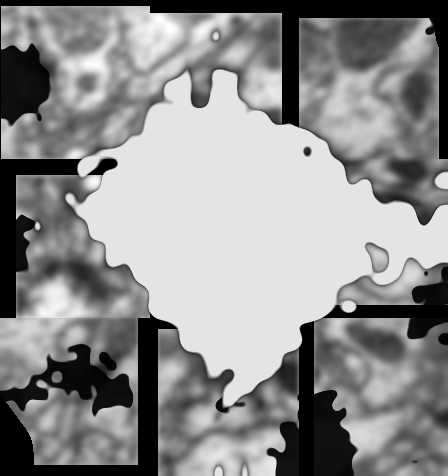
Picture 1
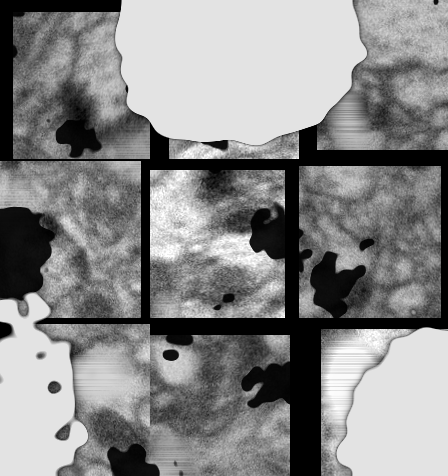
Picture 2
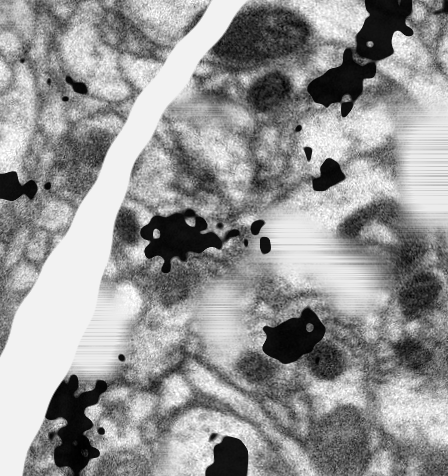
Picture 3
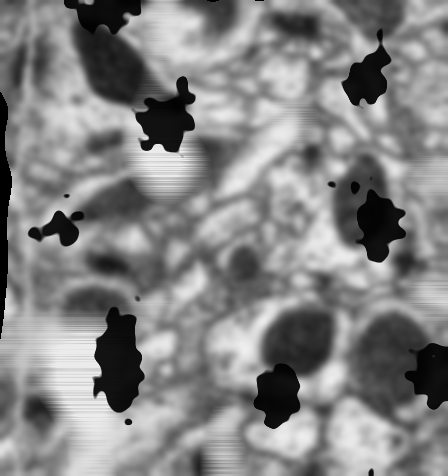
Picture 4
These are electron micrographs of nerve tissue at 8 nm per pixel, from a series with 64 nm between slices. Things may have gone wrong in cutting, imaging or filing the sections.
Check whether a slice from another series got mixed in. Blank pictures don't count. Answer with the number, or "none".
4

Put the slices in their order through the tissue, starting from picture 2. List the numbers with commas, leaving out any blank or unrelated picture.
2, 1, 3

